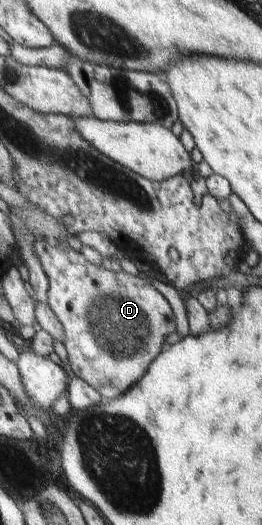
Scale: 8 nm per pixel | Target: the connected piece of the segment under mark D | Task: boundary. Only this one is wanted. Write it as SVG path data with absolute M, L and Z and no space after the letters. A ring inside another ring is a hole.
M38 238L34 252L50 279L49 305L64 325L70 367L79 378L97 388L105 398L120 398L143 376L165 348L167 335L178 331L178 321L170 301L151 283L127 271L112 272L103 265L93 265L83 253L67 245Z

